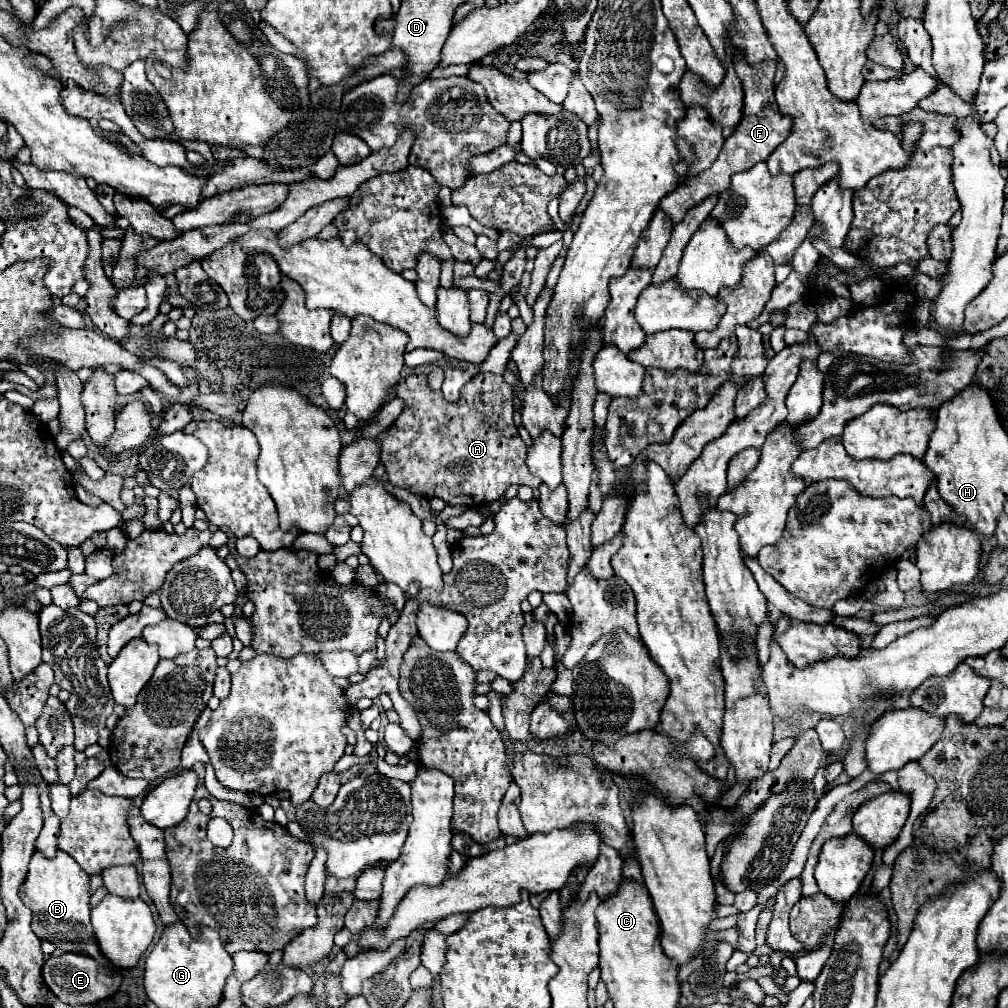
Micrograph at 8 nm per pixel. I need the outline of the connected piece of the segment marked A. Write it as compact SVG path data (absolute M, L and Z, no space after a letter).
M477 374L473 376L461 392L461 400L455 404L445 402L441 392L433 392L427 384L427 376L405 376L395 394L405 402L399 418L377 436L381 442L381 460L387 470L387 480L409 492L415 492L425 498L441 498L447 504L463 504L463 506L479 506L483 502L499 500L511 484L525 484L537 488L541 480L537 480L527 464L527 446L521 440L515 424L513 424L513 390L497 374Z

